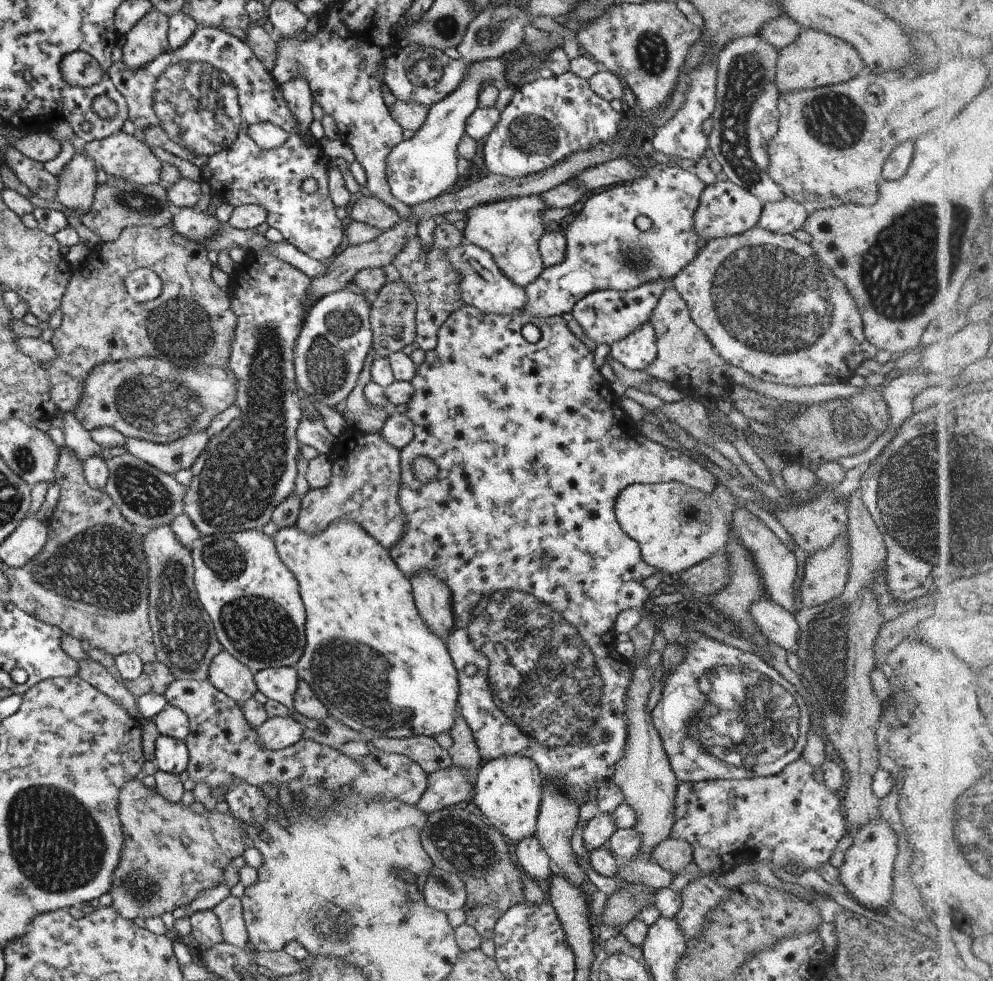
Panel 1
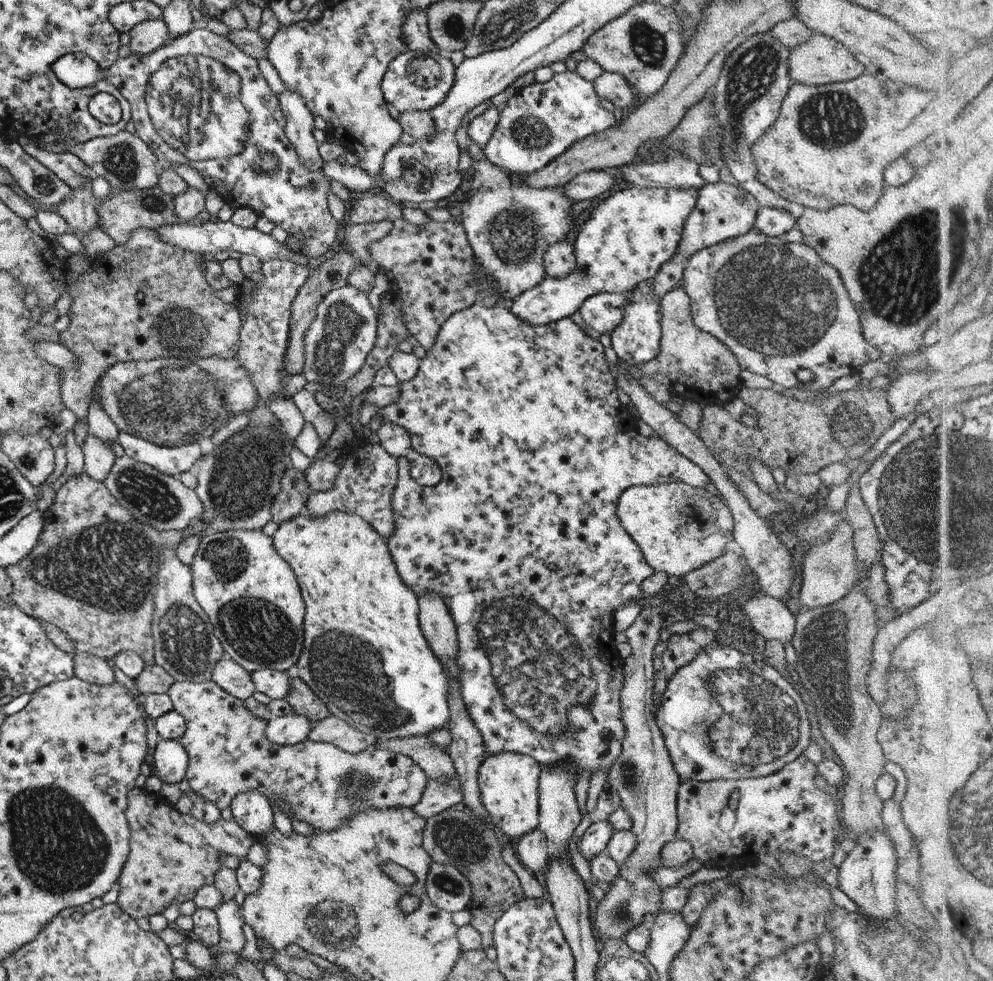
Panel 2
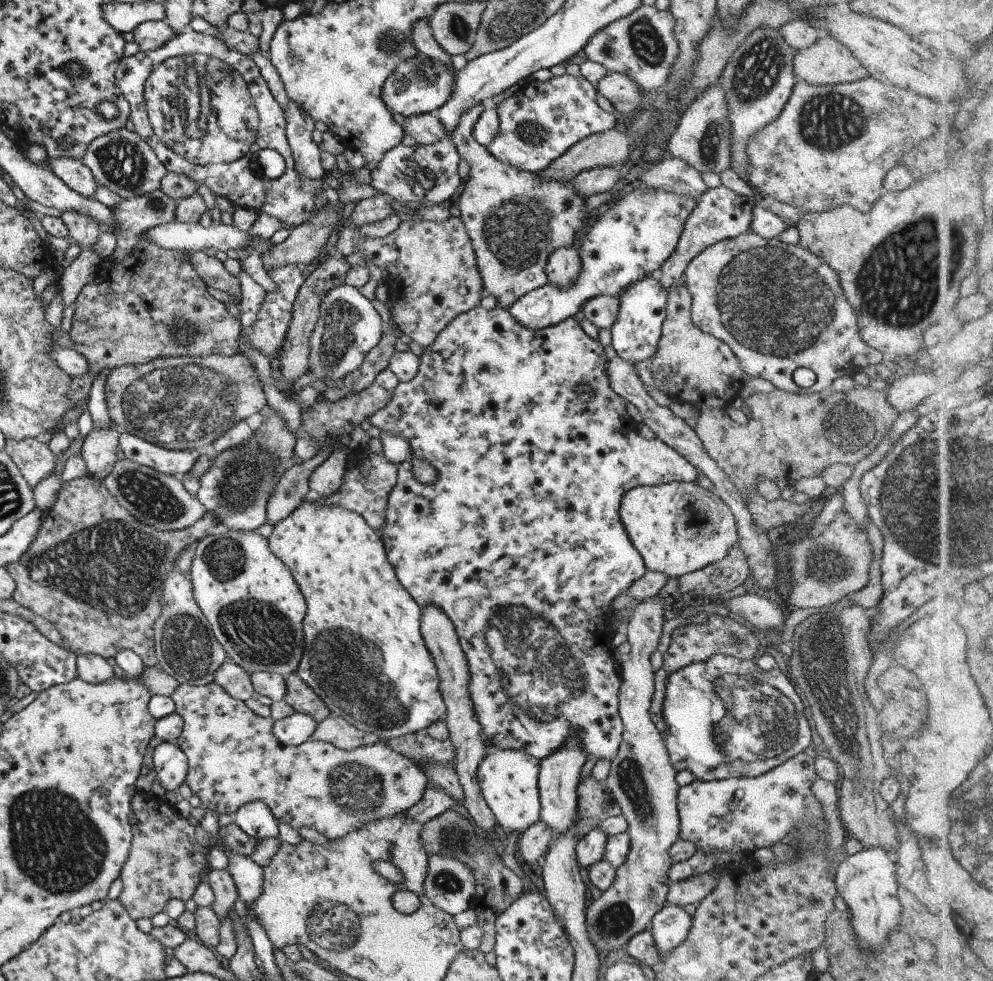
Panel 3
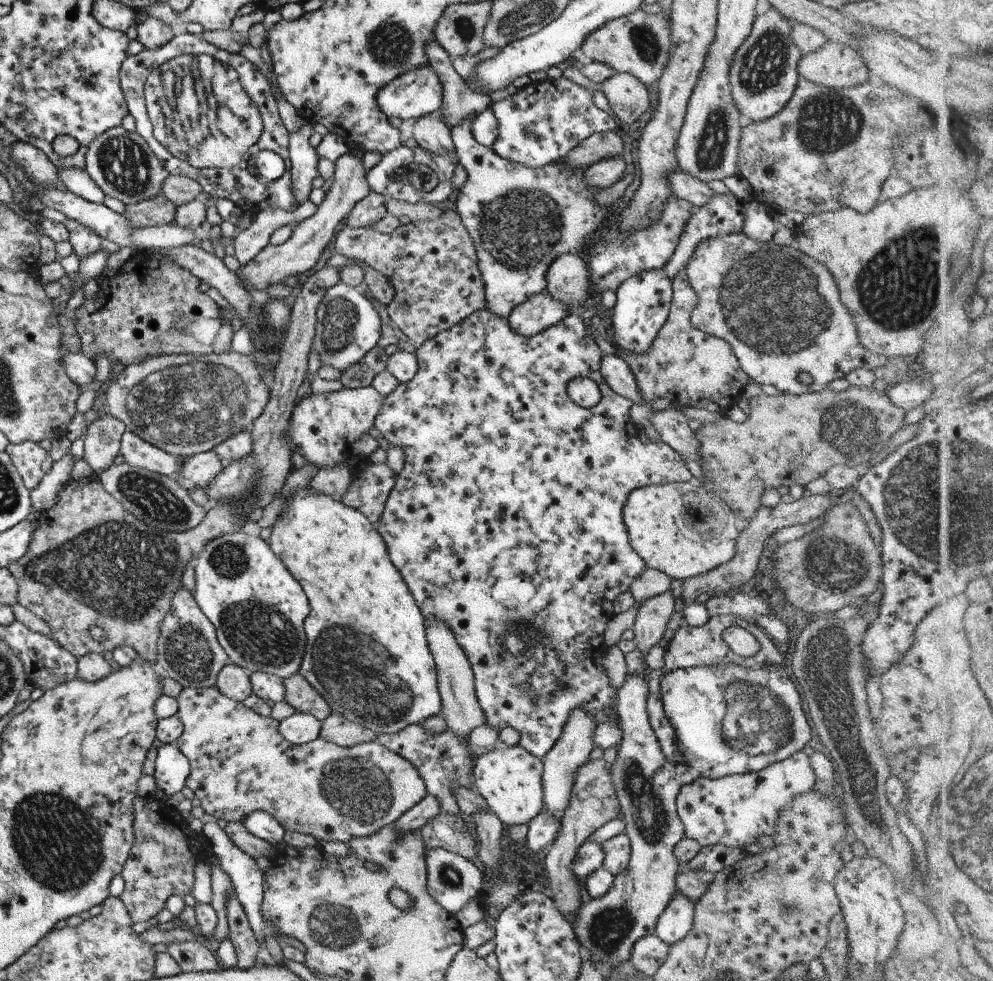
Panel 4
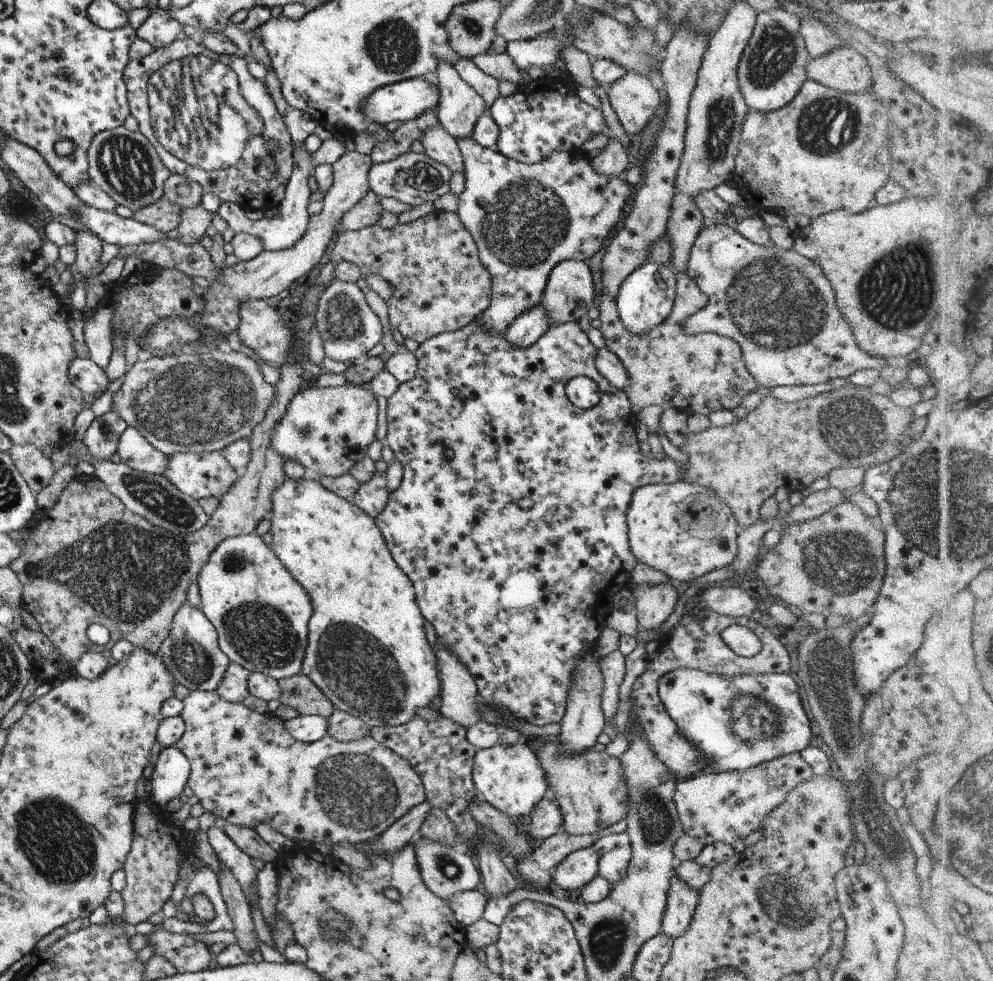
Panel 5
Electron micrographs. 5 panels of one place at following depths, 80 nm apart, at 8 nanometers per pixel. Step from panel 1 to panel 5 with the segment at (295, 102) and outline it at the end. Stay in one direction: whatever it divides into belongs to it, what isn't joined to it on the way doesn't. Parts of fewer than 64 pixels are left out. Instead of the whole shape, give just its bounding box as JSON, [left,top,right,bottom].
[216,144,313,250]

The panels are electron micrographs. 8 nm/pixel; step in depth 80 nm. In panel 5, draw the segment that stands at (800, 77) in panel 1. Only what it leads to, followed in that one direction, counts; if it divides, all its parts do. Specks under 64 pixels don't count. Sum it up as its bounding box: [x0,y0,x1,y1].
[805,46,870,93]

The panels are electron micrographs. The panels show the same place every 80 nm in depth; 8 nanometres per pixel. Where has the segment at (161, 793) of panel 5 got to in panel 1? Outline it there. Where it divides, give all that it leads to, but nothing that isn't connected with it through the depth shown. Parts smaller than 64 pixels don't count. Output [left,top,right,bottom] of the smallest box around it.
[153,735,187,776]

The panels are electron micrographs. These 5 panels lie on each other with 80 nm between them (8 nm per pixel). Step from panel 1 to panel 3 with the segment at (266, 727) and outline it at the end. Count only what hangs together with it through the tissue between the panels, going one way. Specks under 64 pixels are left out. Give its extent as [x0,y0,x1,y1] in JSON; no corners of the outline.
[272,713,316,745]

